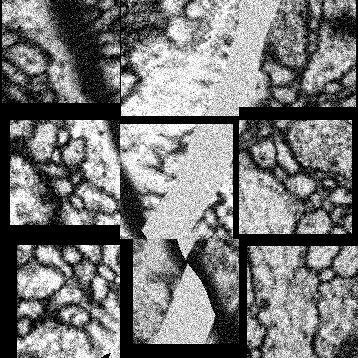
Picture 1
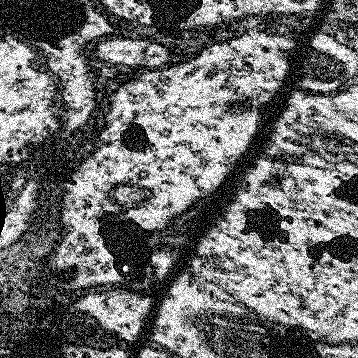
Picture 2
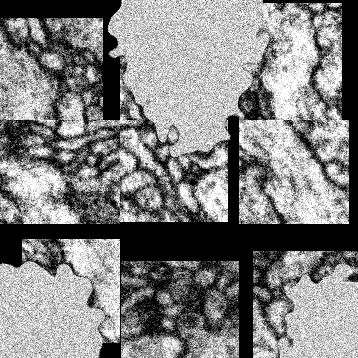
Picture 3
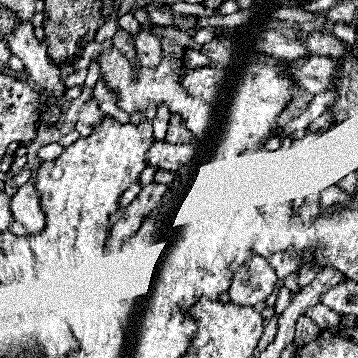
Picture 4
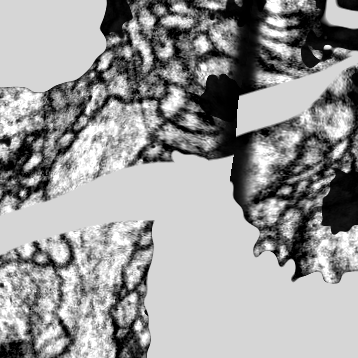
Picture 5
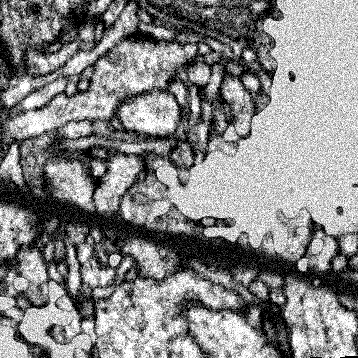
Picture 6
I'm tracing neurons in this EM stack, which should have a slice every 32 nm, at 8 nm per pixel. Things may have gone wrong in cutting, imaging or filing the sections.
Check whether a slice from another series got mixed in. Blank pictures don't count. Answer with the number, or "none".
2

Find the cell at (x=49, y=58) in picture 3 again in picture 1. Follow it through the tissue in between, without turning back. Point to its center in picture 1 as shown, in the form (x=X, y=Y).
(x=300, y=185)

